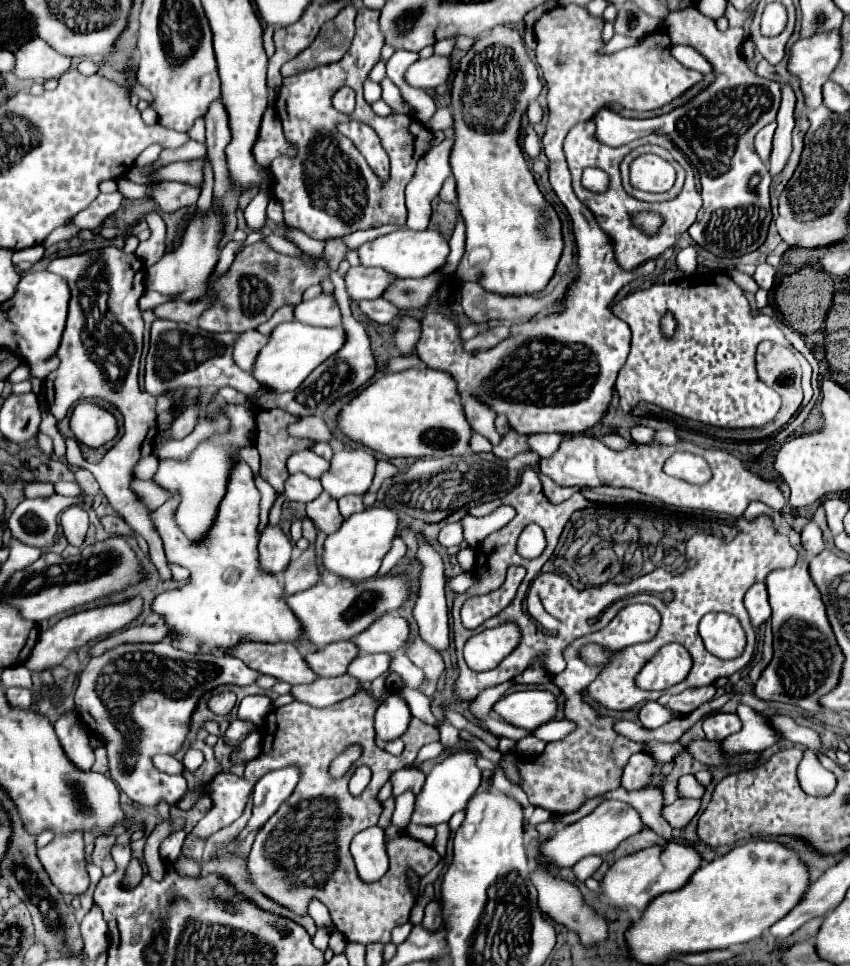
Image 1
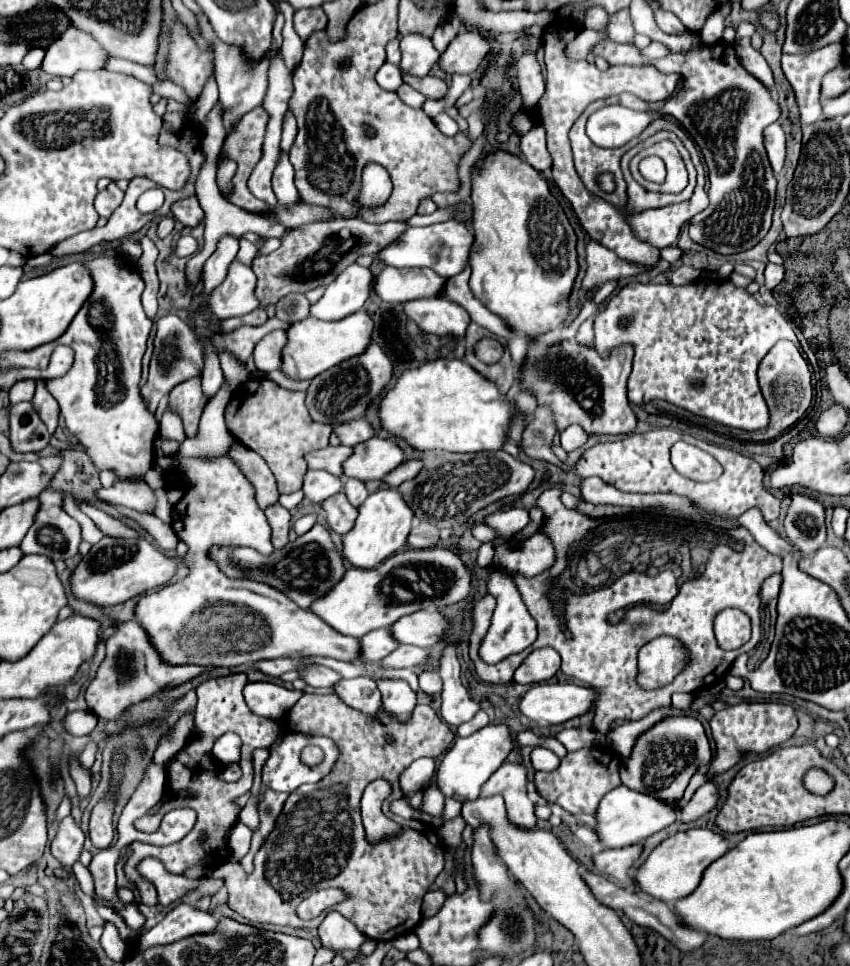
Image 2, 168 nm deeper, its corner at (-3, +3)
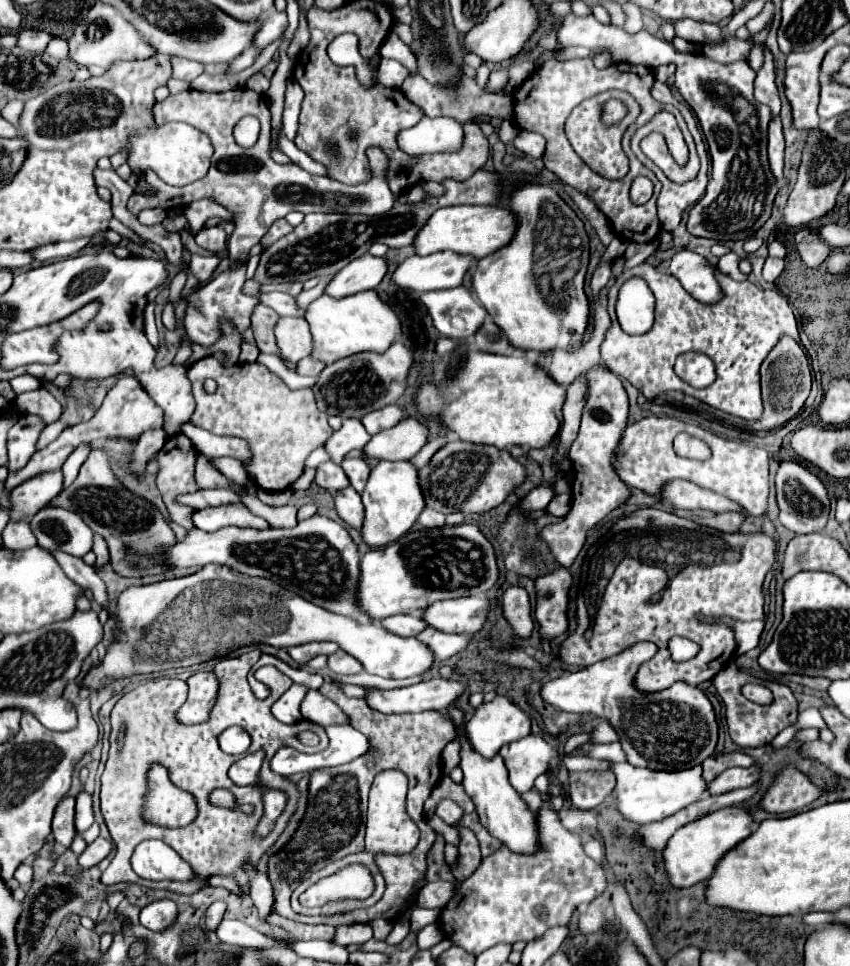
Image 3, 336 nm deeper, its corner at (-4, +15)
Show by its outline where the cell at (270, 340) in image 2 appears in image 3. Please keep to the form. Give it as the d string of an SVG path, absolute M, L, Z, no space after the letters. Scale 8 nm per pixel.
M281 317L275 327L275 337L283 357L293 363L313 353L313 337L303 317Z

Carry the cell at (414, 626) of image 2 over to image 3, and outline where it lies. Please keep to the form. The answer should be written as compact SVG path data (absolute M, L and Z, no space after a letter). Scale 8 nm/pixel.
M487 597L447 599L423 611L423 619L431 627L443 629L445 633L467 633L467 635L475 635L477 631L481 631L487 615L489 615Z

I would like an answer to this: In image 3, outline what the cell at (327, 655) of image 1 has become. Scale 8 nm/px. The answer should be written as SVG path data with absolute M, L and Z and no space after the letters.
M391 615L391 617L383 619L381 625L385 629L389 629L391 633L395 633L395 635L415 637L415 635L419 635L427 627L427 621L423 621L417 615Z

